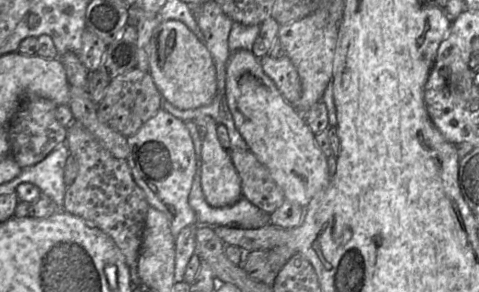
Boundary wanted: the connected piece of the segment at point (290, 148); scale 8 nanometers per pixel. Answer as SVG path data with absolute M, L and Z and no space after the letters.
M252 51L231 53L226 67L226 99L237 130L267 168L284 199L305 208L330 182L327 157L316 144L305 117L284 99Z

